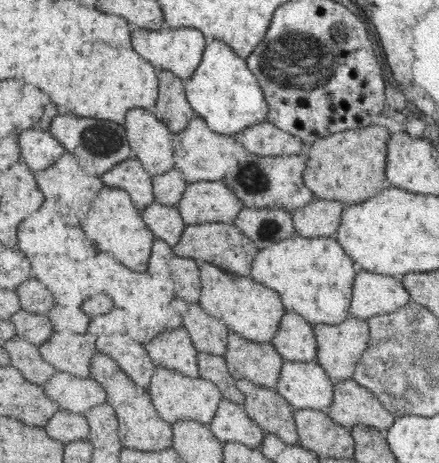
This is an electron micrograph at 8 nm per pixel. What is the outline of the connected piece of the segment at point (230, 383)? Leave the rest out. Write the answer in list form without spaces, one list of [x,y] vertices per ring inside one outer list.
[[[198,351],[199,376],[213,382],[222,396],[233,403],[242,405],[244,394],[236,386],[236,379],[228,371],[224,356]]]

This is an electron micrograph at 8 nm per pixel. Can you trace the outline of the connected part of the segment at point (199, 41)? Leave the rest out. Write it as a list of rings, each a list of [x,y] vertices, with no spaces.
[[[164,27],[156,30],[132,28],[130,39],[134,51],[155,66],[156,70],[172,71],[183,82],[188,81],[196,73],[207,43],[202,32],[192,27]]]

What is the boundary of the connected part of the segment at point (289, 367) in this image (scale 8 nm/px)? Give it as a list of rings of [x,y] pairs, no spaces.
[[[283,361],[276,390],[284,397],[295,410],[306,408],[318,411],[327,411],[334,398],[334,382],[317,361],[314,362],[290,362]]]

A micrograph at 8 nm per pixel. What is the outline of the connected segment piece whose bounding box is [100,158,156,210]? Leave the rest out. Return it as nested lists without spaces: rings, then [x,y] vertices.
[[[130,158],[116,164],[112,170],[104,172],[100,179],[106,187],[124,189],[136,208],[142,210],[156,201],[151,176],[137,158]]]

